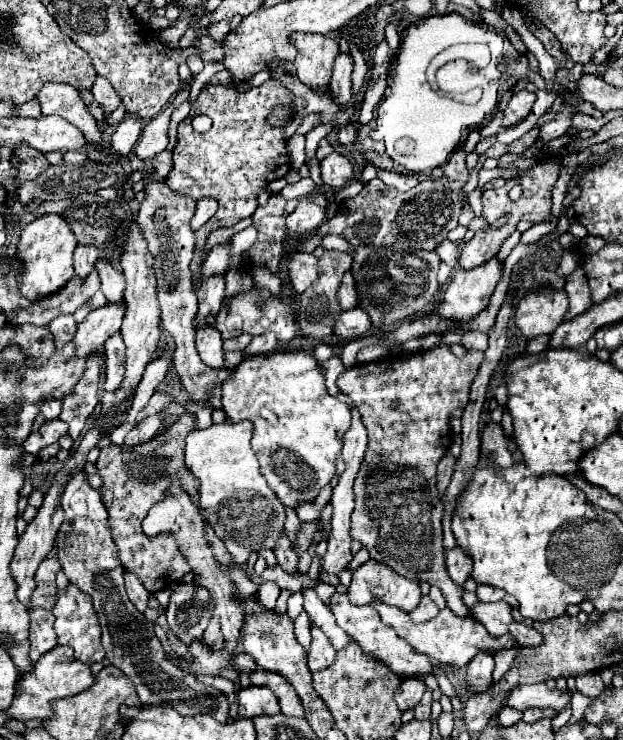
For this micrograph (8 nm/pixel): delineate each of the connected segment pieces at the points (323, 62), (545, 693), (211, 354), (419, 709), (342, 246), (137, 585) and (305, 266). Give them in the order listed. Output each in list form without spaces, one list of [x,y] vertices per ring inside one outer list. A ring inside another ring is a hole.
[[[294,33],[290,43],[296,47],[296,77],[312,87],[326,87],[332,75],[332,65],[340,53],[338,41],[326,35]]]
[[[544,683],[538,685],[520,685],[510,691],[502,707],[512,707],[518,711],[526,711],[530,707],[552,707],[556,711],[564,709],[570,703],[570,693],[558,695],[558,691],[550,691]]]
[[[202,327],[196,329],[196,351],[200,355],[200,359],[208,365],[208,367],[216,367],[220,369],[224,365],[224,349],[222,349],[222,337],[214,327]]]
[[[426,689],[426,693],[424,693],[424,699],[416,705],[416,709],[414,709],[414,713],[416,713],[416,719],[428,719],[430,717],[430,703],[432,703],[432,691],[430,689]]]
[[[326,235],[320,243],[324,249],[338,249],[338,251],[346,251],[346,253],[352,253],[352,247],[346,243],[344,237],[340,235]]]
[[[124,573],[124,585],[126,585],[126,593],[130,597],[130,601],[134,603],[134,607],[138,611],[144,611],[148,607],[148,591],[144,589],[144,585],[140,583],[140,579],[134,573]]]
[[[294,253],[288,263],[288,279],[296,293],[304,293],[312,283],[316,283],[316,263],[312,253]]]

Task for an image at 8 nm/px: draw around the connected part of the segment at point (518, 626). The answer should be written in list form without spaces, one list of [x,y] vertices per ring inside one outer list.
[[[512,621],[508,631],[518,639],[520,645],[526,645],[526,647],[538,647],[540,645],[540,633],[530,625],[524,625],[520,621]]]

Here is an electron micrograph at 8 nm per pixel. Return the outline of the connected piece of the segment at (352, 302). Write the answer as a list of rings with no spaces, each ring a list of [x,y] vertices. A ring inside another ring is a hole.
[[[350,271],[344,273],[342,283],[338,287],[338,305],[342,311],[350,311],[356,307],[356,285]]]

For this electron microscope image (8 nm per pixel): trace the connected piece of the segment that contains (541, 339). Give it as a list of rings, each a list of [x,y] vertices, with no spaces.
[[[550,335],[538,336],[536,339],[532,339],[532,341],[528,343],[526,351],[528,351],[528,353],[540,353],[540,351],[548,349],[548,341],[550,341]]]

